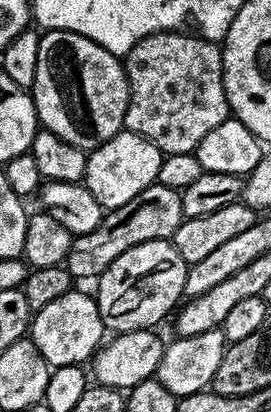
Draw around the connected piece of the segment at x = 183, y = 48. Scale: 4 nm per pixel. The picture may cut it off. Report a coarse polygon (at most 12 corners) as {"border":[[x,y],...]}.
{"border":[[191,32],[123,59],[124,129],[191,154],[230,117],[224,55]]}

